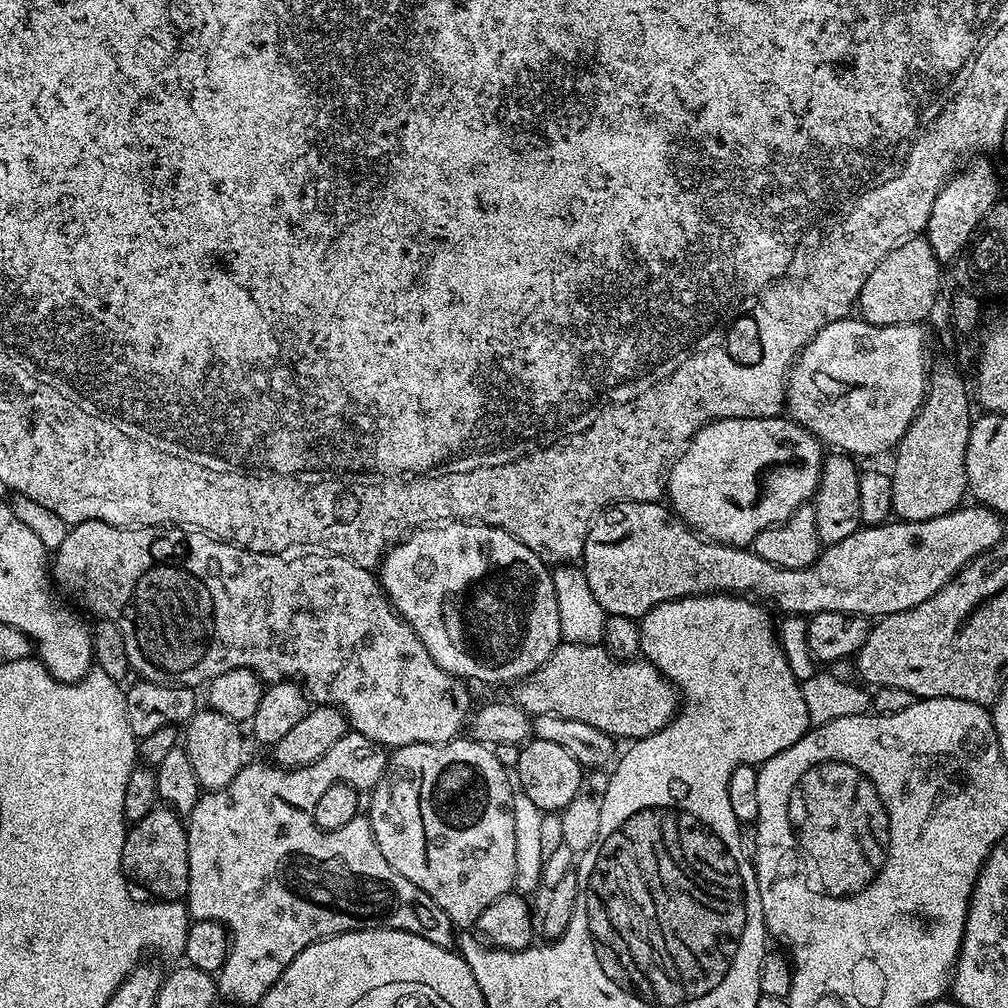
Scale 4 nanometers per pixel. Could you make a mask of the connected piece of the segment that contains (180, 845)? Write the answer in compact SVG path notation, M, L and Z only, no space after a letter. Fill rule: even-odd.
M158 806L145 818L135 821L123 840L122 868L125 876L142 882L159 901L185 899L189 890L189 840L183 819L172 809Z

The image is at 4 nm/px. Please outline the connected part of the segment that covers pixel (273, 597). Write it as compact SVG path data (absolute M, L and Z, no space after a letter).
M87 520L69 527L62 544L51 557L50 575L61 593L69 592L86 611L93 612L93 617L116 622L122 634L122 642L126 642L126 658L130 658L130 669L139 679L155 684L178 684L181 688L196 690L199 689L199 684L200 687L207 685L209 680L218 678L218 674L226 674L226 670L249 668L251 672L257 672L265 682L299 681L305 693L317 705L337 708L348 721L351 731L389 749L395 750L411 744L445 744L448 740L457 739L463 733L460 732L463 728L465 731L470 720L470 709L473 707L472 696L468 693L469 685L457 682L449 672L432 661L418 634L406 621L400 619L388 600L388 595L381 588L379 579L369 569L358 566L344 556L325 554L320 550L309 552L312 552L309 556L252 552L249 548L240 548L226 540L217 540L206 532L185 530L180 526L120 528L117 524L107 524L101 520Z

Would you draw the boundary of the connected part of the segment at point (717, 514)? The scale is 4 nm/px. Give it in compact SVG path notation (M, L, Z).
M783 415L716 420L694 433L684 451L671 461L666 472L666 500L673 513L704 539L748 548L759 532L785 524L815 497L824 457L820 441Z

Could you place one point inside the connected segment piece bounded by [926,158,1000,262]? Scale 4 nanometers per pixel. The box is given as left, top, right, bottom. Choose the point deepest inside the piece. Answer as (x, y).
(963, 200)

